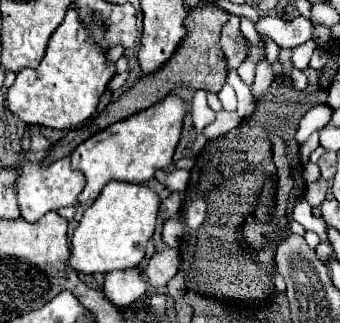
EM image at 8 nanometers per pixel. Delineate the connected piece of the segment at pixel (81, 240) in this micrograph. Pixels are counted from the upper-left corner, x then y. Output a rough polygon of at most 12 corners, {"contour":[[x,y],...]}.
{"contour":[[111,181],[75,229],[79,273],[135,269],[157,193]]}

